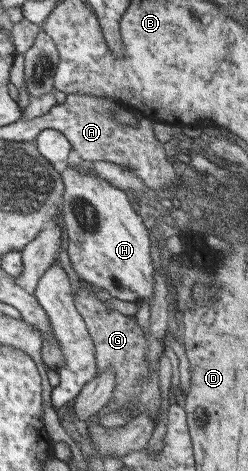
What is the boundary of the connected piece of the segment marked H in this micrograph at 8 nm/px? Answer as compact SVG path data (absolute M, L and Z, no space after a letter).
M62 166L64 182L64 206L61 215L64 220L64 228L68 235L71 250L68 256L71 258L74 272L81 280L99 287L116 299L140 303L144 298L152 296L152 260L150 260L150 242L146 227L142 224L141 216L132 210L128 198L119 188L112 188L106 179L99 177L92 171L81 171L76 167Z

